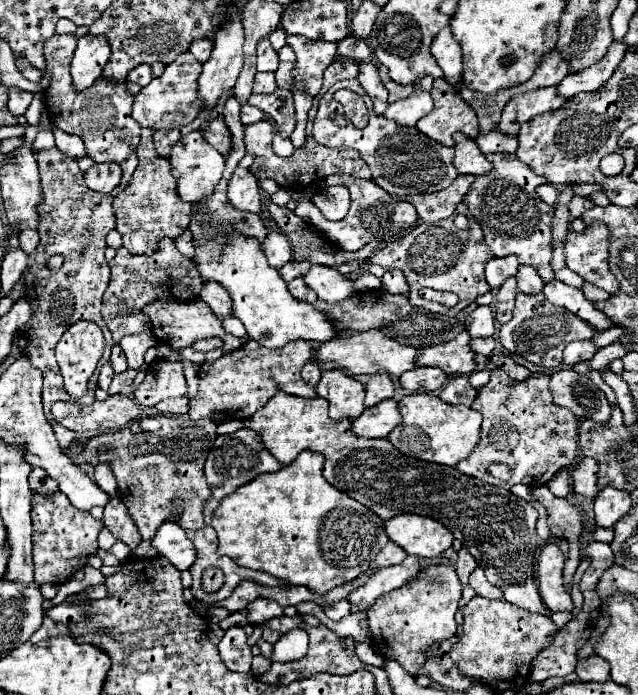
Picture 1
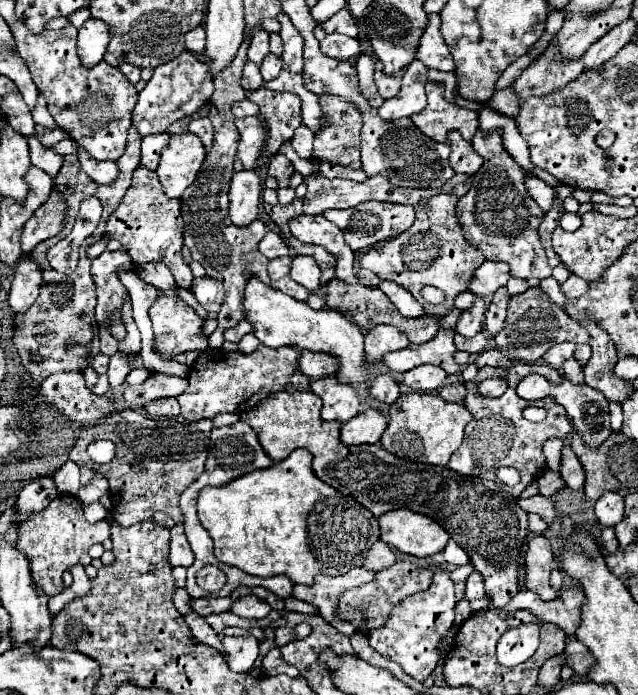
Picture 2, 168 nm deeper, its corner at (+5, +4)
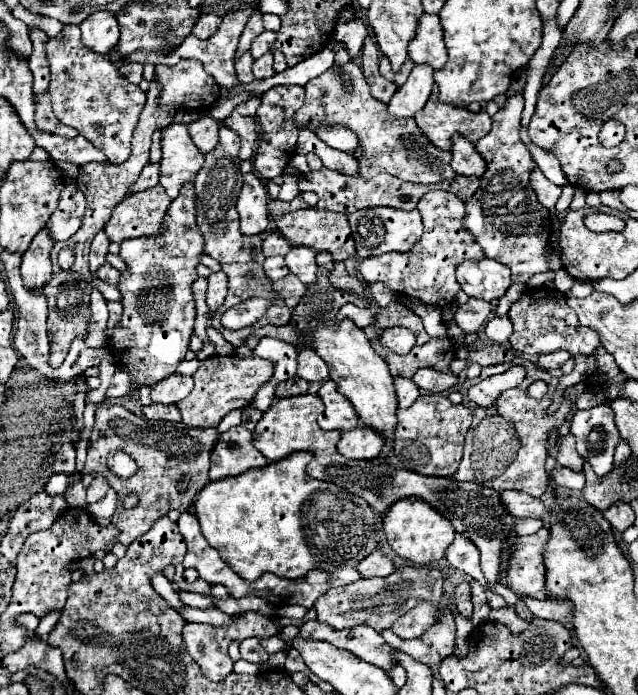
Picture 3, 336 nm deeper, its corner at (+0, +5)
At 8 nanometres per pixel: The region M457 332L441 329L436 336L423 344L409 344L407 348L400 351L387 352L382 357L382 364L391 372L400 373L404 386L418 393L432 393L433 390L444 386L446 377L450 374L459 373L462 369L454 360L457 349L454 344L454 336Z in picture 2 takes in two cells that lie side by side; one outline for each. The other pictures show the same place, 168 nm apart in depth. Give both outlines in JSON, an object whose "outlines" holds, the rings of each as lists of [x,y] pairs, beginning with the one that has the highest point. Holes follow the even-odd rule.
{"outlines":[[[[441,329],[436,336],[423,344],[409,344],[400,351],[387,352],[382,357],[382,364],[391,372],[400,373],[400,376],[426,364],[443,368],[448,375],[459,373],[462,369],[454,360],[457,349],[454,336],[457,332]]],[[[423,365],[408,370],[401,375],[404,386],[418,393],[432,393],[433,390],[441,389],[448,373],[443,368],[433,365]]]]}

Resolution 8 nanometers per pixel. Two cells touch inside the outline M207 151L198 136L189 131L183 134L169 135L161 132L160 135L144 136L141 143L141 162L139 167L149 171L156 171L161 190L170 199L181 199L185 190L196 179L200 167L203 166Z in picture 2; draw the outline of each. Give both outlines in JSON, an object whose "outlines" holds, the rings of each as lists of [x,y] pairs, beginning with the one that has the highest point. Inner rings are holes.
{"outlines":[[[[189,131],[186,134],[170,135],[156,169],[165,196],[181,199],[185,190],[195,181],[206,154],[200,138]]],[[[161,132],[160,135],[144,136],[141,143],[141,162],[139,167],[156,171],[163,148],[168,145],[170,135]]]]}

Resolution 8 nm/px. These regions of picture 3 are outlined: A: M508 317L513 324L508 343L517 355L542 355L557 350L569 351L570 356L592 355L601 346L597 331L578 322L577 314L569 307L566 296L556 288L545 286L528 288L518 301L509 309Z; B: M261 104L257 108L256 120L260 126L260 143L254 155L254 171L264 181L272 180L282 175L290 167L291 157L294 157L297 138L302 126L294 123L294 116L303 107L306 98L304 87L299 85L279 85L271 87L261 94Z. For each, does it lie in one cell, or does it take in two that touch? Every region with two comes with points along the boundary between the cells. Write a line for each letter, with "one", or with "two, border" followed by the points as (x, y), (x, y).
A: one
B: one

